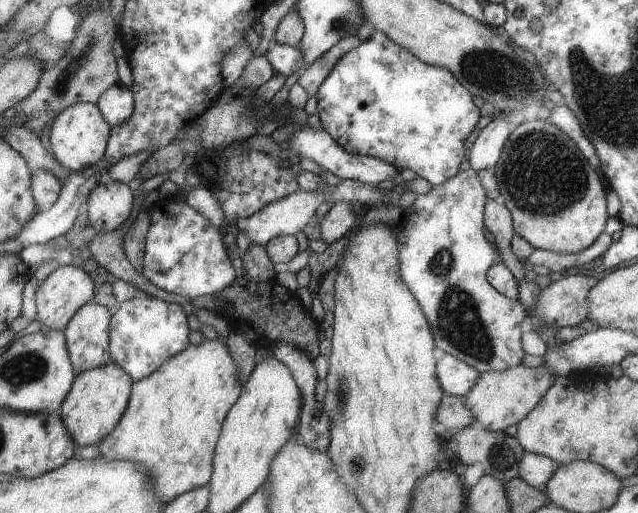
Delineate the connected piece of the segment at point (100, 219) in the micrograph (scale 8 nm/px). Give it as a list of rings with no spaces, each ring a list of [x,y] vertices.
[[[106,178],[88,195],[85,209],[90,225],[99,232],[111,232],[122,227],[134,205],[133,189],[127,183]]]

